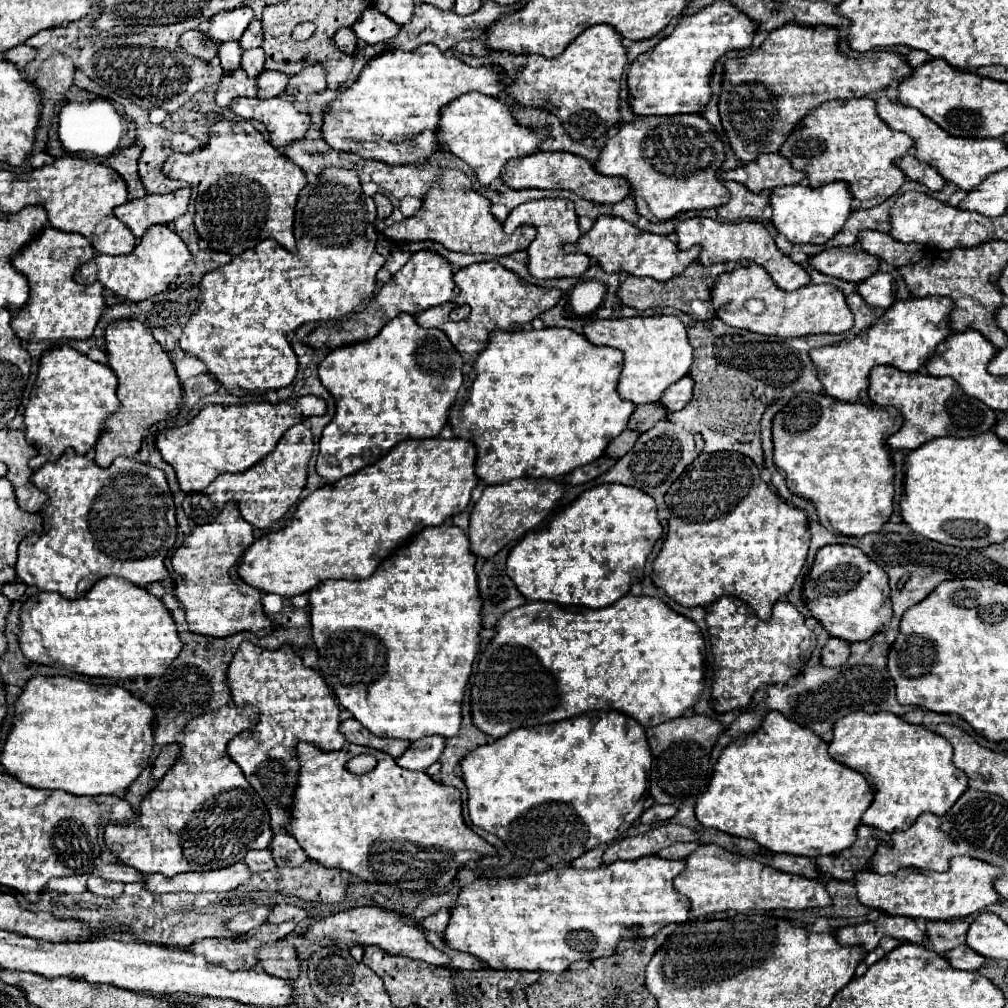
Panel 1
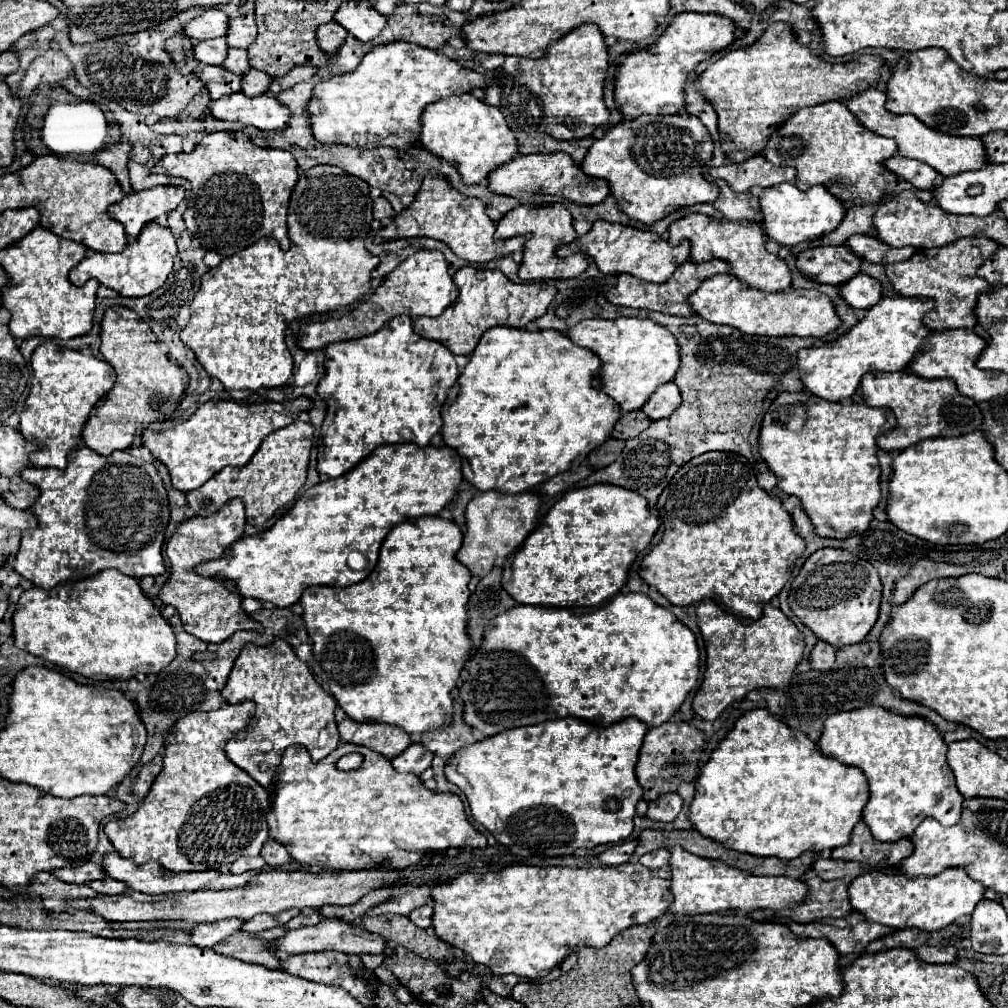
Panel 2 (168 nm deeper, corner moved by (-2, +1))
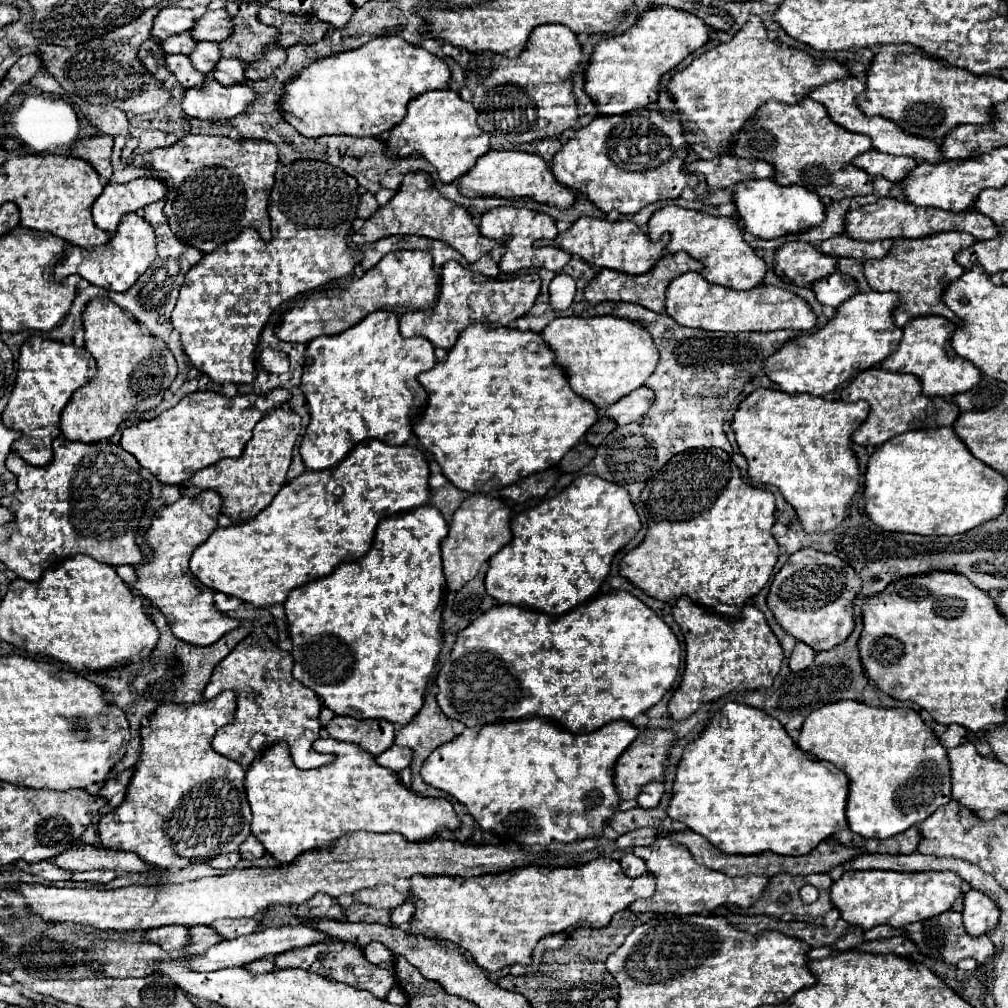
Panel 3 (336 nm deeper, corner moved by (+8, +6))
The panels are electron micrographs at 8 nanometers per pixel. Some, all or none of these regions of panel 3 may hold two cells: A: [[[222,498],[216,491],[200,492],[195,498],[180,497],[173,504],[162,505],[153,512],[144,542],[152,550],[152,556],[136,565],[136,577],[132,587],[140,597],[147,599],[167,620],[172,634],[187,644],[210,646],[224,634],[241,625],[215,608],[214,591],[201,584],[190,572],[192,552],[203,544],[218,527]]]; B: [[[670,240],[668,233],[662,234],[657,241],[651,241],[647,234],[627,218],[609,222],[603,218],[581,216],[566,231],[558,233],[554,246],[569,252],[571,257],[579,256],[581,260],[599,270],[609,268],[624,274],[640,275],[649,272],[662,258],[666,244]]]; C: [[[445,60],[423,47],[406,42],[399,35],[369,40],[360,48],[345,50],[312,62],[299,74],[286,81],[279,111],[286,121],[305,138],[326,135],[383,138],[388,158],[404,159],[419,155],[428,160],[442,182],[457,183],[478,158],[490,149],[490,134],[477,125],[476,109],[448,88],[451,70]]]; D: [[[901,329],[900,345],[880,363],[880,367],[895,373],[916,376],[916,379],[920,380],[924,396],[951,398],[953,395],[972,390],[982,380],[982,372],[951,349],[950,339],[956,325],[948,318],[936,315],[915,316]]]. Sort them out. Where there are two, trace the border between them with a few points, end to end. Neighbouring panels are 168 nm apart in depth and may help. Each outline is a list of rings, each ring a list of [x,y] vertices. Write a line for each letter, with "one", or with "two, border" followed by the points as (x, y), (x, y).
A: one
B: one
C: two, border (447, 88), (431, 89), (414, 97), (406, 105), (405, 114), (383, 136)
D: one

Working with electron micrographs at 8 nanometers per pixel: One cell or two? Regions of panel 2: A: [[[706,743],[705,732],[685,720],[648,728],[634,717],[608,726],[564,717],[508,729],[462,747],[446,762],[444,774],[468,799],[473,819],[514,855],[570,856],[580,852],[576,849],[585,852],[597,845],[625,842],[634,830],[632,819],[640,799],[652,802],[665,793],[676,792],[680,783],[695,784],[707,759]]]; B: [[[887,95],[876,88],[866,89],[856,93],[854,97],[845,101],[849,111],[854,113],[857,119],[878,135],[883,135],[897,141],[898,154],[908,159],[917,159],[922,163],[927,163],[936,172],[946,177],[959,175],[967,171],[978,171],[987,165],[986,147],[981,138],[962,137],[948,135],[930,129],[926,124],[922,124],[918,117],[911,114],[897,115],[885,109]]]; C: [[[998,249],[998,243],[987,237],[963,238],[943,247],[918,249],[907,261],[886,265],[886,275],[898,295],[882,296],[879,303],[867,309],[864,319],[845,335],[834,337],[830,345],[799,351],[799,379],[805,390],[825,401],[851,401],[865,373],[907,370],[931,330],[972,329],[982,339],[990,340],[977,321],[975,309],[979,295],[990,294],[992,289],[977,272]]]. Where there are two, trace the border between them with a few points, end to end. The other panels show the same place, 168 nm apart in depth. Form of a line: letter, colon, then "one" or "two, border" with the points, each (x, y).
A: two, border (648, 728), (638, 749), (635, 765), (635, 777), (643, 790), (643, 797)
B: one
C: two, border (898, 294), (911, 297), (930, 297), (934, 301), (933, 307), (922, 319), (930, 330)

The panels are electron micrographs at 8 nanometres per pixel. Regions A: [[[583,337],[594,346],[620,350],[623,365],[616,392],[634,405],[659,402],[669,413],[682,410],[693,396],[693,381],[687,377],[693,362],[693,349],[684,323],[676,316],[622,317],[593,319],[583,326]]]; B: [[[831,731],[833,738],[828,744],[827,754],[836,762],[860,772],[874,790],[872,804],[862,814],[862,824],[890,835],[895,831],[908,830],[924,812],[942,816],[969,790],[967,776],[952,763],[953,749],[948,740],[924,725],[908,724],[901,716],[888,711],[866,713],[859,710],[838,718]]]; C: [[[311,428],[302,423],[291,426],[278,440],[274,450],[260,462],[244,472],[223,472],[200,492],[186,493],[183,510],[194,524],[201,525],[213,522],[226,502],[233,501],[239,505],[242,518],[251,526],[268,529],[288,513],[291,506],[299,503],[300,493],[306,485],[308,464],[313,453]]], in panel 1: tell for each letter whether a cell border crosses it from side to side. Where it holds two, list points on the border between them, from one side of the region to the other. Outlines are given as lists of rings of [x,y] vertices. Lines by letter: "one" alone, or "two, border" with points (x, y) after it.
A: two, border (686, 376), (683, 375), (670, 385), (662, 393), (659, 401)
B: one
C: one

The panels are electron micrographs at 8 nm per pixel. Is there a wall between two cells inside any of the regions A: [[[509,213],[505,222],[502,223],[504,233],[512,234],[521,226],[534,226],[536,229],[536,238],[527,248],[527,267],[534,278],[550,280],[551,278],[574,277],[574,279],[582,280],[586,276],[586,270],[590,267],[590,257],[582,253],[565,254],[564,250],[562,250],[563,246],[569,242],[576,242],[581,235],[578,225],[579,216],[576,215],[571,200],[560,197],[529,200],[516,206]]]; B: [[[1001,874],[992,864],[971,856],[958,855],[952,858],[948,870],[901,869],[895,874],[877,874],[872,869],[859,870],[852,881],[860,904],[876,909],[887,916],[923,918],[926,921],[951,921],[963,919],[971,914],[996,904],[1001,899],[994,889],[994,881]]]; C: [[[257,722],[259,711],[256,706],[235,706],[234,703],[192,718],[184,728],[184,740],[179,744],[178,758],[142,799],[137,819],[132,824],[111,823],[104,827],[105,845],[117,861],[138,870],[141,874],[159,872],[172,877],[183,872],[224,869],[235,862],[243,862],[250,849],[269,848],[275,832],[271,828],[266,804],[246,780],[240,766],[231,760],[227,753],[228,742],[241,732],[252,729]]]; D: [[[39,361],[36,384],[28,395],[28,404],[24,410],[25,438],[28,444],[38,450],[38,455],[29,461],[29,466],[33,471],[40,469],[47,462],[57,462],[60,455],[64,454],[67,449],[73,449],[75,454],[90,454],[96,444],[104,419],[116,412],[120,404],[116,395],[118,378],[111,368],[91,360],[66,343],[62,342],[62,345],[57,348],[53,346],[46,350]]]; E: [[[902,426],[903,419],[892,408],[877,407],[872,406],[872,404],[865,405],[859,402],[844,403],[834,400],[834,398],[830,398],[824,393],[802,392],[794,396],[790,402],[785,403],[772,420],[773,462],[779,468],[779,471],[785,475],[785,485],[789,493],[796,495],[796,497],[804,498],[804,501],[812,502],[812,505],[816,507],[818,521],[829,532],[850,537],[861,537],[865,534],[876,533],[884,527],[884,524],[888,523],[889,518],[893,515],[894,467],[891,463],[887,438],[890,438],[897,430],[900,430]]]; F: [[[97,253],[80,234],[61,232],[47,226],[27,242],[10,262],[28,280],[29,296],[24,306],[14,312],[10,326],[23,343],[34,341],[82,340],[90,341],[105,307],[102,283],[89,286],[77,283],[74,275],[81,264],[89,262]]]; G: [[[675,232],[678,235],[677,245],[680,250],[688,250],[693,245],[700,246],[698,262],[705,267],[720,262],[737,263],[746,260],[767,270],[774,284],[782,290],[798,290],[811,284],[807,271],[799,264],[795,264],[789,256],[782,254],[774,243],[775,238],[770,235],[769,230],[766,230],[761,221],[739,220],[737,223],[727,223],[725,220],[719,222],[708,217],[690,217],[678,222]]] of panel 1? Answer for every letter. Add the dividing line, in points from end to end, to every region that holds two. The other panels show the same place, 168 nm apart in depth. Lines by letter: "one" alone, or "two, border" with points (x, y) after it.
A: one
B: one
C: one
D: one
E: one
F: one
G: one

